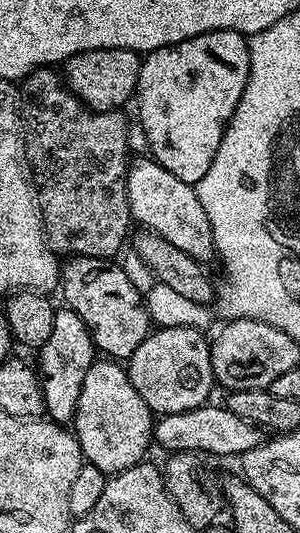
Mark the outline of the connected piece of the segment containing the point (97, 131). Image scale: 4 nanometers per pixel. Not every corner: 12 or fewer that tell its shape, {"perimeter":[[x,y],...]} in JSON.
{"perimeter":[[55,68],[18,83],[21,142],[59,256],[133,226],[128,119]]}

